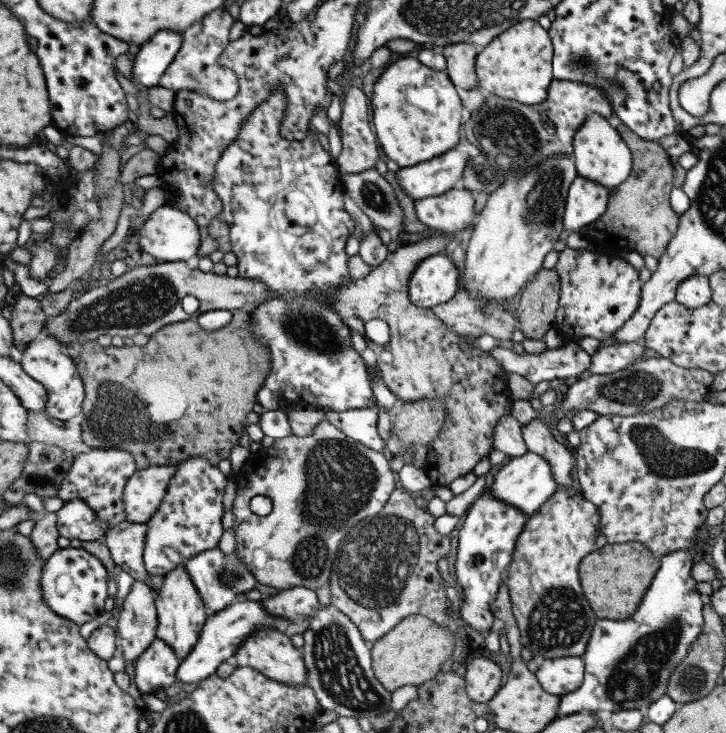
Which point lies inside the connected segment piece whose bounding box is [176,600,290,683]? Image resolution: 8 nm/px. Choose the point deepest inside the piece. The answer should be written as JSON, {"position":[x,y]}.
{"position":[225,631]}

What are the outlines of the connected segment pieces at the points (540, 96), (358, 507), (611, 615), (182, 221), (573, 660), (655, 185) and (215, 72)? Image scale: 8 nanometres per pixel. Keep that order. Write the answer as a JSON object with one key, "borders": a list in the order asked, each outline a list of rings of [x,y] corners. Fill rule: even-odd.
{"borders":[[[[523,20],[496,36],[488,46],[478,48],[475,71],[479,86],[496,94],[532,106],[544,102],[553,81],[553,44],[549,32],[538,21]]],[[[326,419],[314,428],[310,436],[275,438],[270,447],[252,452],[234,480],[238,488],[231,509],[235,520],[235,553],[251,569],[257,582],[278,591],[294,587],[315,591],[327,586],[341,540],[358,522],[376,516],[396,489],[394,474],[382,451],[346,436]],[[258,494],[268,496],[272,502],[272,511],[266,516],[256,515],[250,510],[250,499]]],[[[640,542],[608,543],[590,552],[580,561],[579,576],[584,596],[588,598],[598,618],[626,620],[639,608],[660,565],[660,560],[656,560]]],[[[164,204],[148,217],[140,232],[140,248],[144,254],[149,254],[155,262],[188,261],[192,256],[197,256],[201,243],[199,226],[196,220],[182,212],[178,207]]],[[[584,656],[544,659],[535,673],[541,687],[550,694],[561,697],[575,691],[584,680]]],[[[614,120],[613,126],[631,151],[633,170],[623,184],[610,189],[606,212],[598,220],[586,225],[586,230],[606,234],[612,232],[618,236],[624,234],[624,244],[629,244],[629,252],[659,259],[679,225],[680,214],[676,214],[670,205],[674,174],[672,162],[658,142],[640,139],[620,120]]],[[[222,6],[188,27],[183,32],[180,50],[168,65],[166,72],[160,77],[158,86],[173,91],[196,91],[219,101],[234,98],[239,89],[237,76],[235,76],[235,72],[229,68],[225,69],[219,63],[219,56],[229,43],[228,36],[230,36],[230,28],[234,22],[235,19],[230,15],[230,12],[225,6]]]]}

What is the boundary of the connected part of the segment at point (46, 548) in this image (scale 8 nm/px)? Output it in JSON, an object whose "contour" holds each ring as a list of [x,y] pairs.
{"contour":[[[45,512],[35,521],[35,526],[29,536],[38,556],[50,558],[59,549],[58,539],[61,535],[56,526],[55,512]]]}

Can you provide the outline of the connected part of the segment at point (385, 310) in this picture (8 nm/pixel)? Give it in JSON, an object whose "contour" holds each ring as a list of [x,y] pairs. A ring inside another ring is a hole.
{"contour":[[[443,233],[439,236],[429,236],[425,237],[422,241],[418,241],[410,244],[403,244],[402,246],[398,246],[394,250],[390,250],[388,257],[382,264],[378,267],[374,267],[372,272],[368,273],[368,276],[365,276],[362,279],[350,279],[348,284],[343,284],[339,288],[333,288],[333,290],[329,290],[329,292],[317,292],[317,294],[312,294],[313,297],[317,299],[322,299],[325,303],[329,304],[329,307],[332,307],[342,318],[343,321],[347,324],[347,327],[352,331],[356,330],[356,332],[360,332],[360,334],[364,334],[364,324],[369,320],[374,318],[379,318],[380,320],[384,320],[386,324],[389,324],[390,327],[390,342],[385,345],[377,345],[374,341],[366,340],[366,344],[368,348],[374,350],[377,354],[377,366],[379,367],[380,376],[386,386],[396,395],[396,397],[405,403],[412,403],[418,400],[423,399],[437,399],[438,401],[444,401],[445,406],[445,419],[443,427],[439,430],[437,439],[428,444],[428,453],[426,457],[426,461],[423,466],[423,471],[426,473],[426,476],[434,483],[434,485],[438,486],[447,486],[451,482],[454,482],[457,478],[460,478],[463,474],[468,474],[468,472],[473,472],[473,468],[479,463],[479,460],[484,458],[493,450],[493,432],[495,431],[496,425],[499,423],[499,420],[506,416],[509,411],[512,409],[509,402],[514,402],[511,399],[511,394],[508,391],[508,387],[506,387],[506,379],[507,372],[498,364],[498,361],[491,355],[490,351],[481,350],[477,345],[469,345],[468,338],[469,336],[459,335],[454,332],[450,327],[447,327],[442,320],[440,320],[432,309],[420,309],[415,304],[411,303],[408,294],[408,285],[410,277],[412,273],[415,271],[416,266],[420,264],[424,258],[428,258],[428,256],[434,256],[436,254],[442,254],[445,250],[445,246],[453,239],[453,236],[456,234],[447,234]]]}

